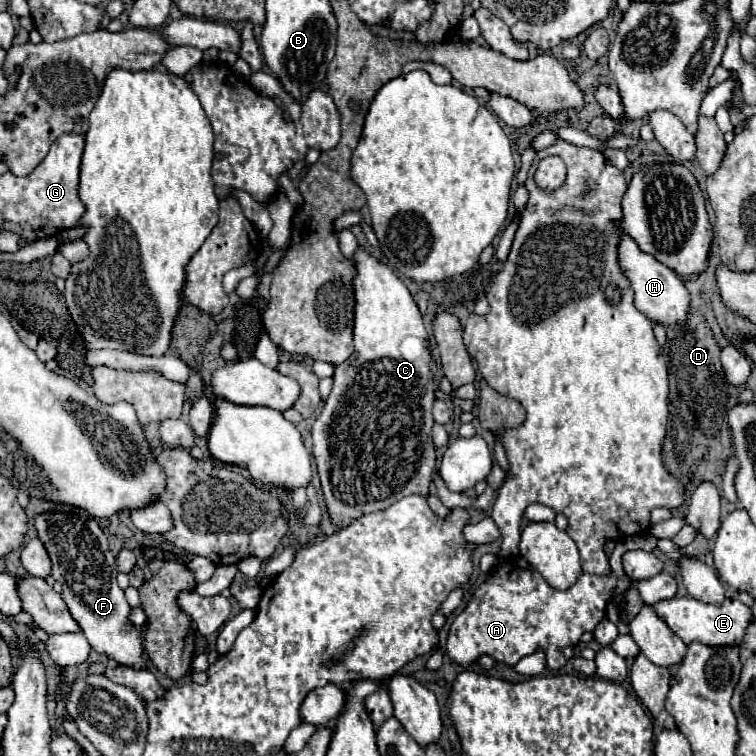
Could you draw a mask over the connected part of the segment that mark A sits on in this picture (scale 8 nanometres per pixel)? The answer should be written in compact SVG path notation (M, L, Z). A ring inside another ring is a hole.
M514 555L502 559L492 571L492 579L476 589L466 609L454 619L446 641L446 653L456 665L470 667L482 655L506 665L516 665L522 657L544 651L546 669L558 671L568 661L562 649L578 645L582 633L592 631L598 621L606 617L608 603L628 587L630 579L626 575L620 579L610 571L608 575L584 573L570 589L558 591L550 587L524 557ZM500 595L504 595L504 601Z

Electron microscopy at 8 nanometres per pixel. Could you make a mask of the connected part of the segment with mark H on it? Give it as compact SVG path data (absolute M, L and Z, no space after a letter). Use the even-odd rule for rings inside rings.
M622 235L622 241L618 245L618 259L620 259L622 271L632 283L634 305L640 313L644 313L654 323L662 323L664 327L680 327L686 323L688 311L690 311L690 291L672 269L666 269L652 255L642 253L636 241L628 235Z

